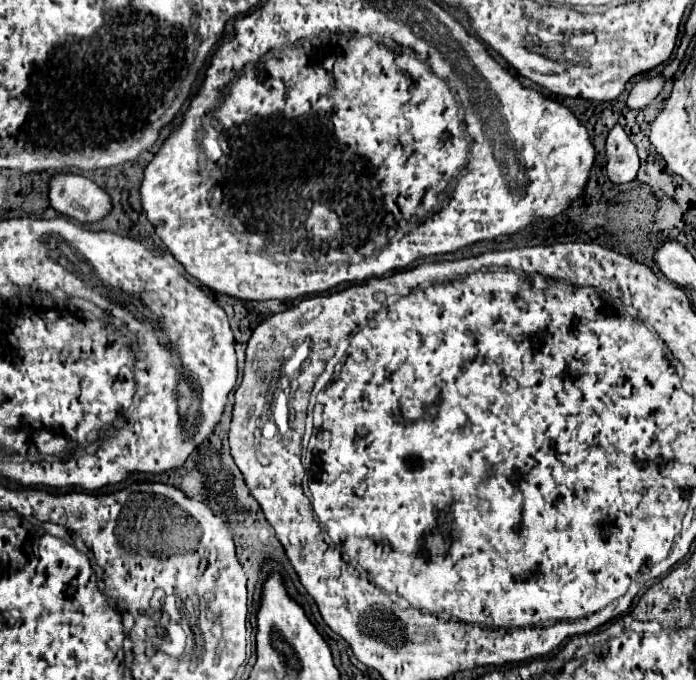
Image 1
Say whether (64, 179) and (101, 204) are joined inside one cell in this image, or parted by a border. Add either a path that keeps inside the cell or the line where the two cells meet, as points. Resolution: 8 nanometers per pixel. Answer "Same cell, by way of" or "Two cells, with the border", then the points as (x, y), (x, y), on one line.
Same cell, by way of (83, 196)

